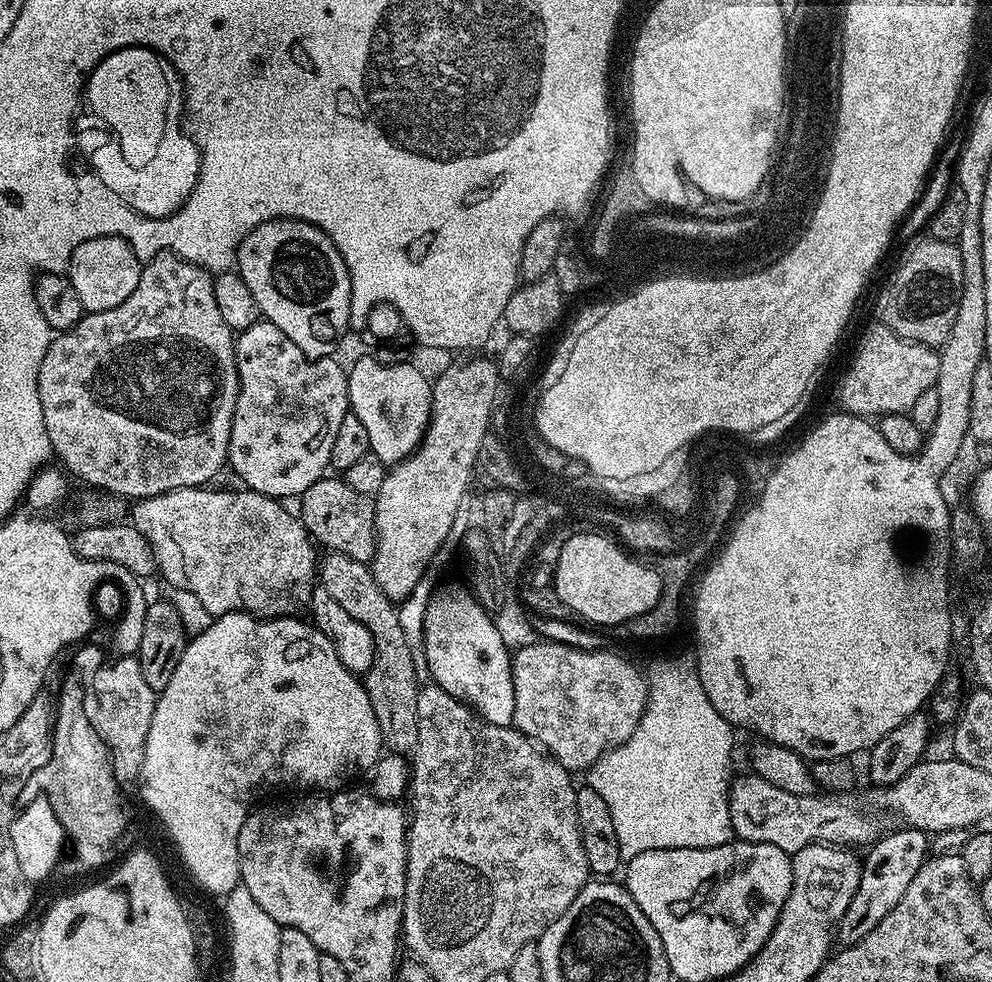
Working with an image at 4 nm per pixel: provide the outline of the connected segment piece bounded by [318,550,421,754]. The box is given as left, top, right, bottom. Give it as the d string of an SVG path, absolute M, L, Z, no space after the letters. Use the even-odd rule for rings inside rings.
M328 550L323 553L318 564L318 580L330 592L330 596L350 614L350 617L356 618L373 635L374 662L368 672L363 674L362 683L370 698L370 706L374 706L374 718L378 718L378 730L383 747L389 753L411 753L418 742L418 694L421 685L416 684L418 656L417 653L416 656L412 653L412 644L408 641L407 634L404 633L404 624L400 621L399 614L396 613L397 605L389 596L382 594L378 582L374 582L374 574L368 564L354 562L354 558L341 552Z

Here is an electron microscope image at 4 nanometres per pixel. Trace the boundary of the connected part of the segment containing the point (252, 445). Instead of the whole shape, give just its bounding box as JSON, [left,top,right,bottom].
[227,319,350,498]

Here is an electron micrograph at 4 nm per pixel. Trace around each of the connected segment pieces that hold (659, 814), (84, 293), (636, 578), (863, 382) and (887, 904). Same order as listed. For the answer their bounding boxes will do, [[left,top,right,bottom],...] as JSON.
[[586,655,734,858],[67,236,142,313],[556,531,663,626],[839,322,940,418],[838,827,930,945]]

